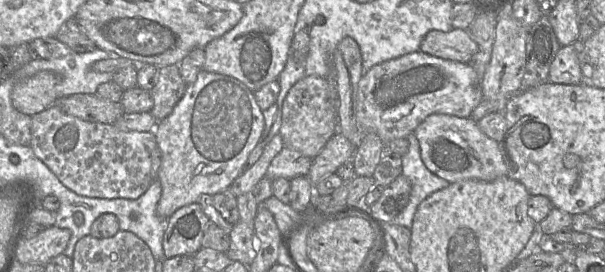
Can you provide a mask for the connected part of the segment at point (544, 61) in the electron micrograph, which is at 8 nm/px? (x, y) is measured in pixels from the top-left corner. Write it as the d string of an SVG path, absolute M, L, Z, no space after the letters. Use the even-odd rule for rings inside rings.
M542 16L529 28L526 43L526 67L521 82L521 91L549 82L550 66L560 47L548 16Z

